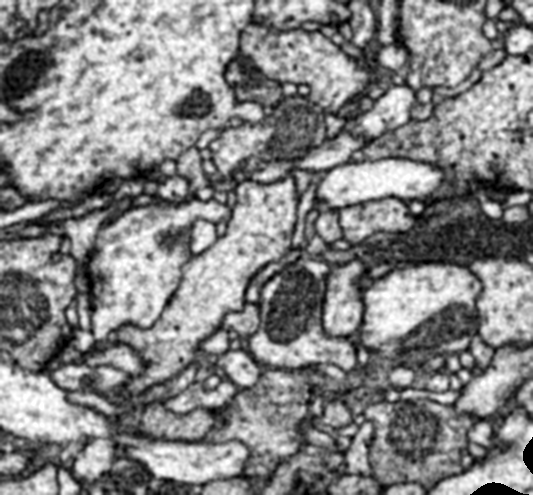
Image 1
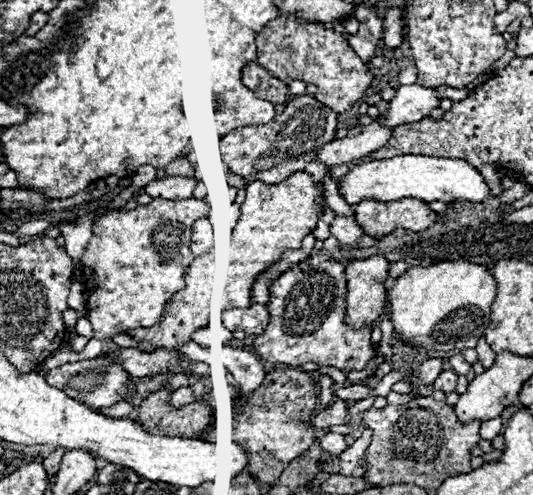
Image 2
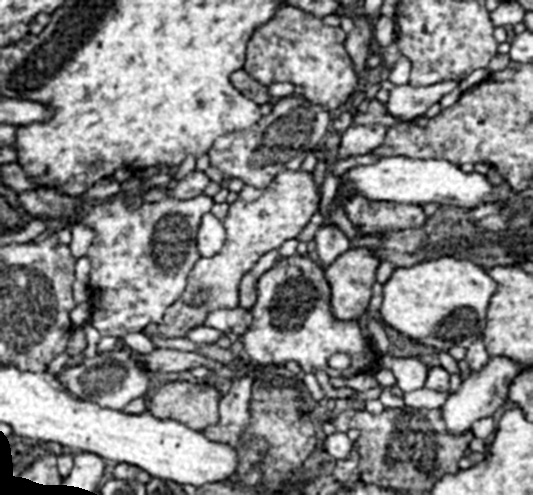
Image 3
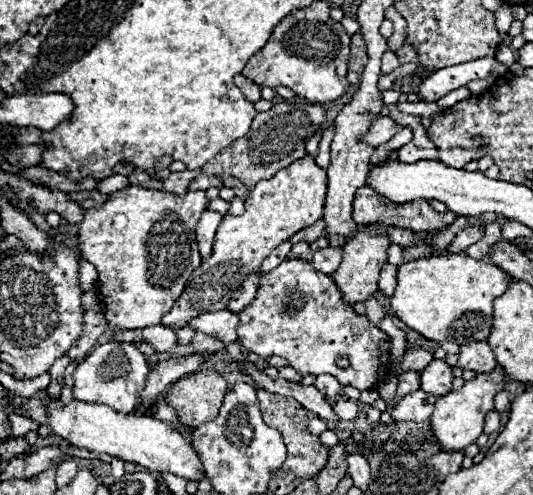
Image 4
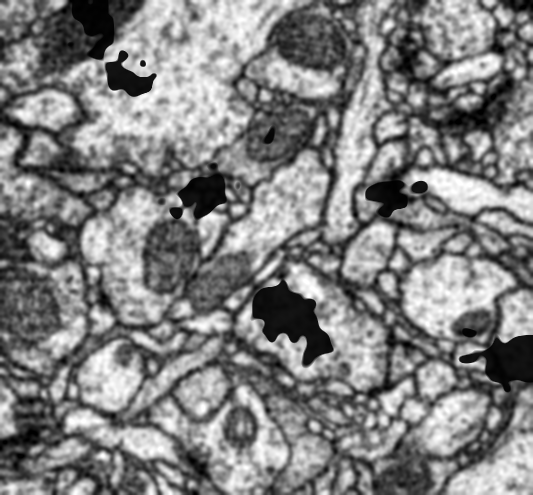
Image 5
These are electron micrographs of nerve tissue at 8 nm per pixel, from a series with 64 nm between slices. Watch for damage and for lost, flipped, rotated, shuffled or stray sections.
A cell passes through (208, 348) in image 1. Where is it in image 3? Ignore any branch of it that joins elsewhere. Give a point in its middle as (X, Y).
(199, 335)

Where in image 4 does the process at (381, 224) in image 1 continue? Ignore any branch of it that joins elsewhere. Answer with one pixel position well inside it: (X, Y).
(369, 208)

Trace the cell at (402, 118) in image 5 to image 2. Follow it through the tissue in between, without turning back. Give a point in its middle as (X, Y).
(361, 141)

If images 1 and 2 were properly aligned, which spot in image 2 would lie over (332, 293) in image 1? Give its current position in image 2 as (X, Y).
(351, 291)

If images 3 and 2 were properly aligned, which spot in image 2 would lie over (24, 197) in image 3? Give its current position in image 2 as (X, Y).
(19, 198)

